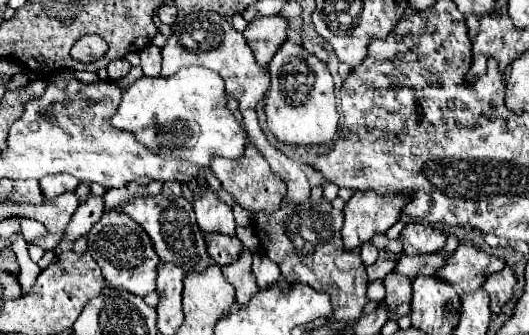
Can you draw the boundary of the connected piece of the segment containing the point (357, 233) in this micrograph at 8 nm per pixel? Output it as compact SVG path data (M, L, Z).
M354 193L344 207L344 249L356 249L378 233L386 233L400 217L404 197Z

